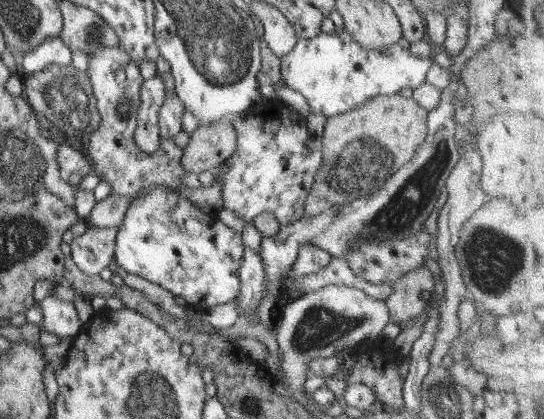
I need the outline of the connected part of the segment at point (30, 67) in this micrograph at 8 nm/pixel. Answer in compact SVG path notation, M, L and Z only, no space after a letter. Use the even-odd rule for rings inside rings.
M60 36L47 37L43 42L33 47L32 51L26 51L26 55L19 59L23 75L44 71L50 65L68 67L72 63L72 52Z

